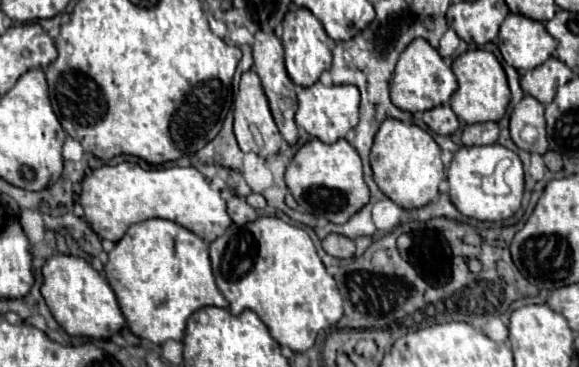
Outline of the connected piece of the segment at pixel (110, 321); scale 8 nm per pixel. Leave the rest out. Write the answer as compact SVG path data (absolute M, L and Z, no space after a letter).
M54 254L42 266L42 274L44 274L42 296L52 316L56 318L56 322L70 336L110 340L114 334L118 334L126 326L126 320L122 316L114 290L110 288L106 278L98 274L86 260L76 256Z

